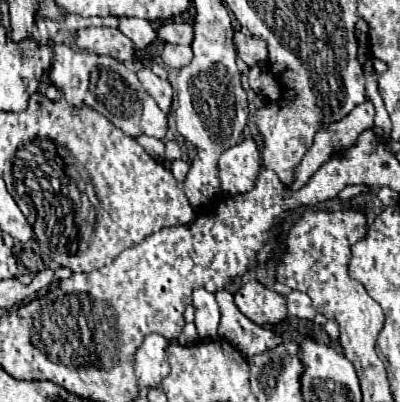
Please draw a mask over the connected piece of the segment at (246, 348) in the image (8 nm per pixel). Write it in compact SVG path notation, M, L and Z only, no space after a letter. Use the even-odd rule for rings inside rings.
M216 291L216 301L218 301L220 313L222 313L218 333L222 337L226 337L230 341L230 345L240 349L240 353L244 357L250 359L254 355L268 351L268 349L274 349L276 345L286 341L284 335L278 335L270 329L264 329L264 327L256 325L254 321L250 321L248 317L244 317L238 311L232 293Z

